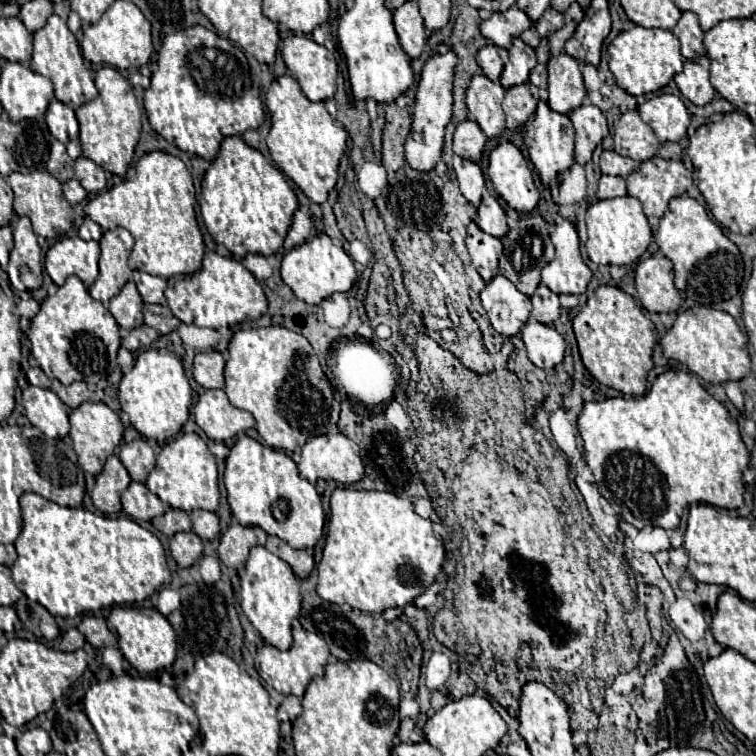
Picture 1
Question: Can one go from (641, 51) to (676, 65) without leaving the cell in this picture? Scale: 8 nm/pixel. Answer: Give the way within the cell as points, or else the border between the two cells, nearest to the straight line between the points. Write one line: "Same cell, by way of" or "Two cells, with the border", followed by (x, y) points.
Same cell, by way of (666, 55)

